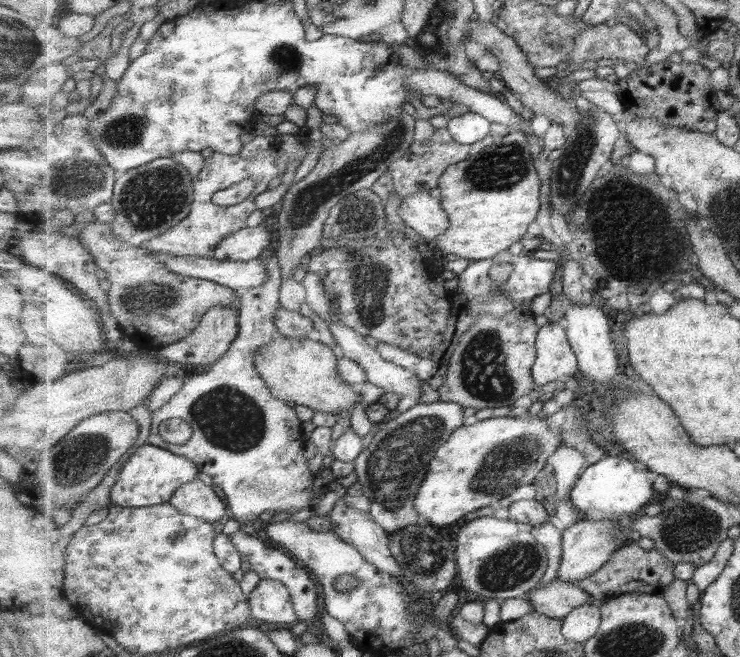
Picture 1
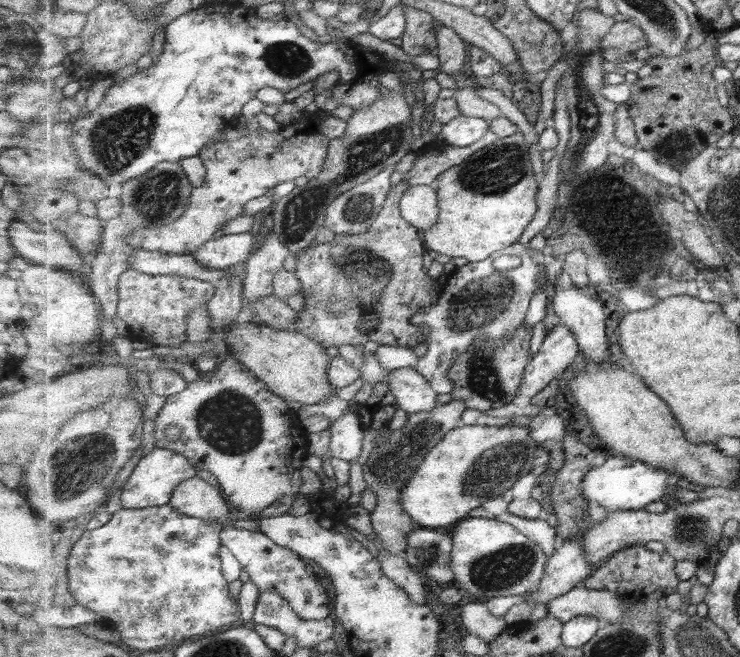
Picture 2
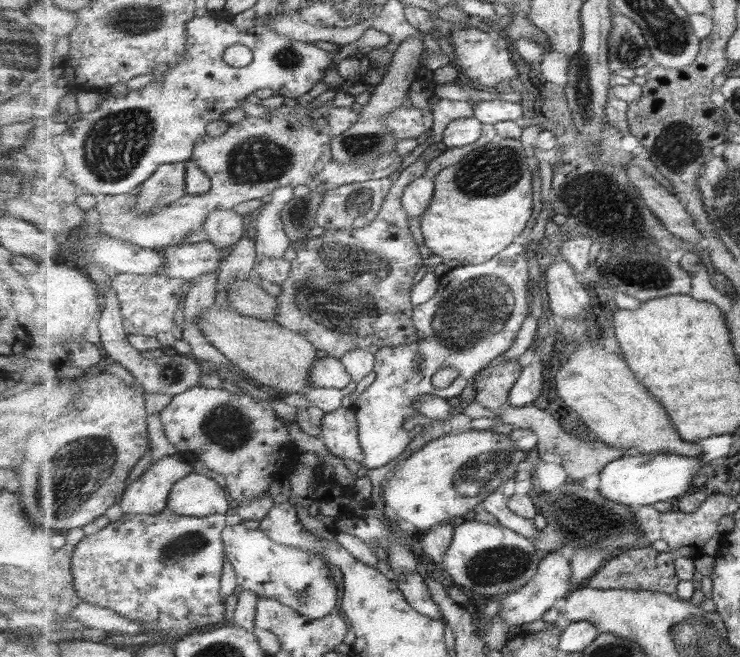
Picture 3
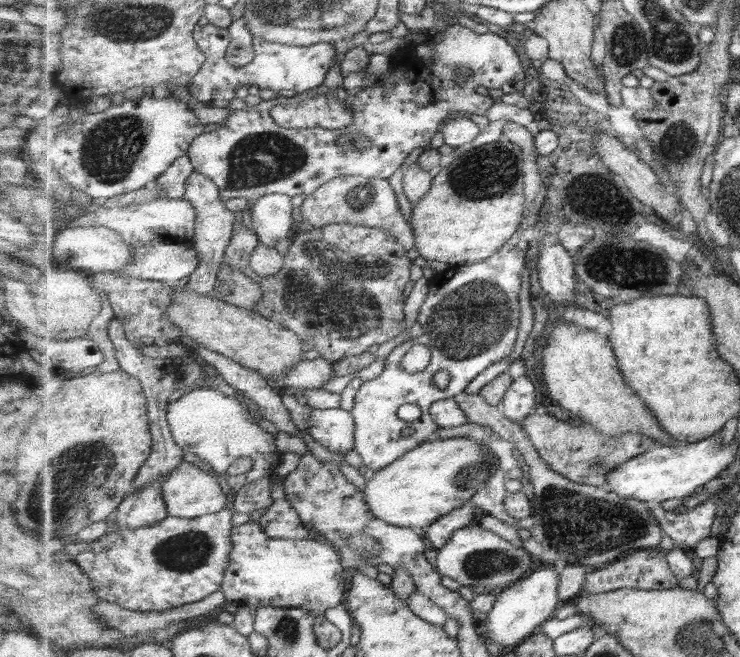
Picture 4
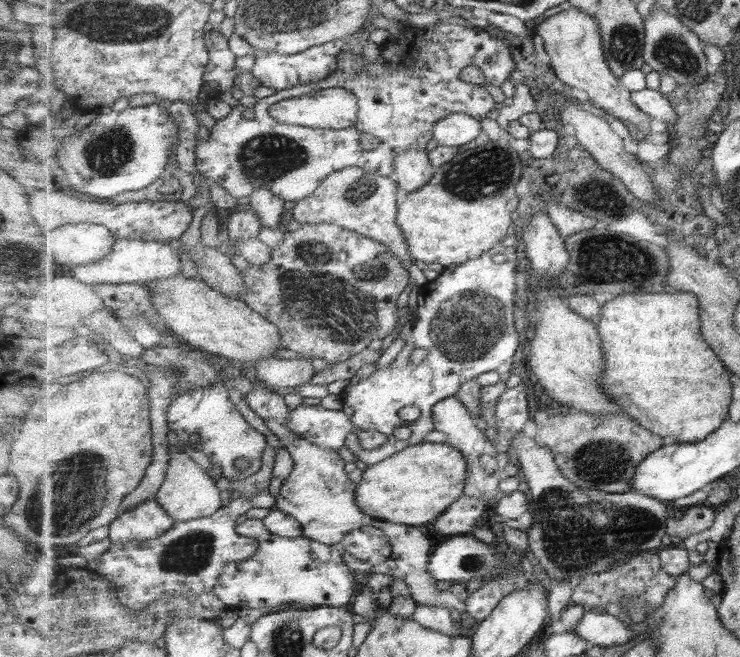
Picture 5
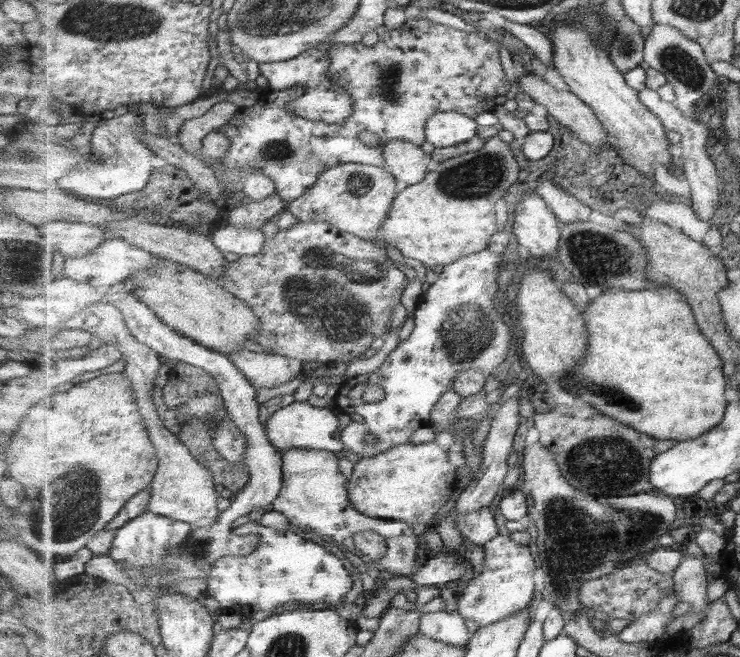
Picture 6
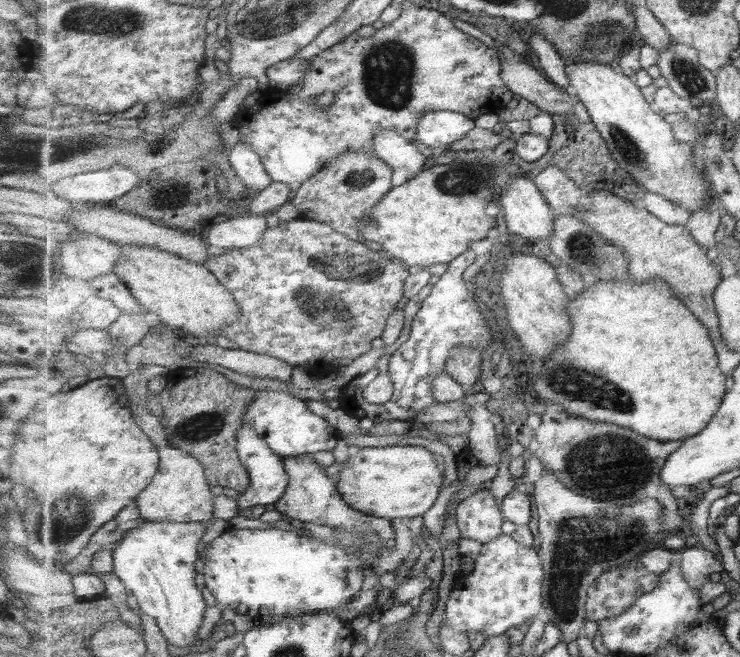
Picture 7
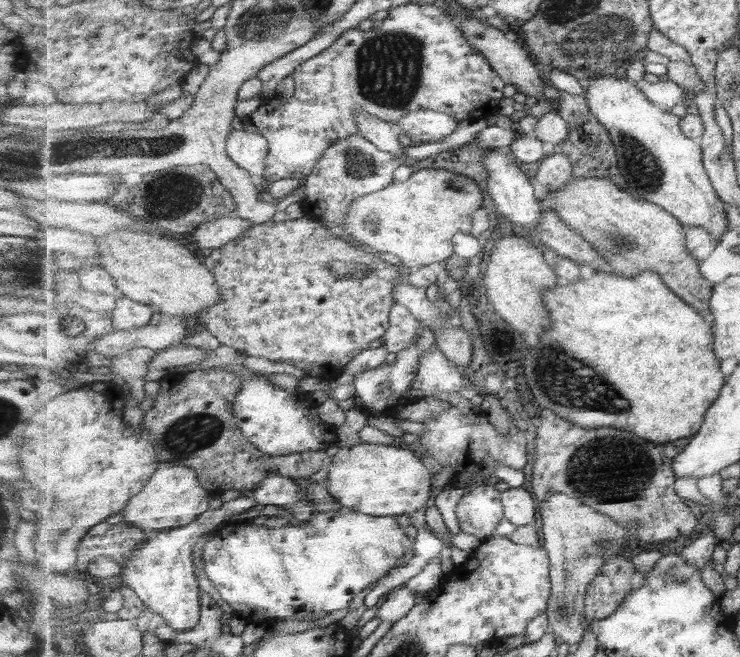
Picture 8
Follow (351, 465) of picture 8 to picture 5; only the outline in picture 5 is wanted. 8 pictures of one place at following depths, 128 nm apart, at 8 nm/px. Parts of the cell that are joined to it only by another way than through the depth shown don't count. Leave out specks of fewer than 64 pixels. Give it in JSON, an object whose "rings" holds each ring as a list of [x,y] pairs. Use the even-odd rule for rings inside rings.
{"rings":[[[424,442],[368,465],[357,484],[357,504],[368,516],[411,527],[433,525],[459,497],[463,497],[470,478],[470,463],[459,448],[445,443]]]}

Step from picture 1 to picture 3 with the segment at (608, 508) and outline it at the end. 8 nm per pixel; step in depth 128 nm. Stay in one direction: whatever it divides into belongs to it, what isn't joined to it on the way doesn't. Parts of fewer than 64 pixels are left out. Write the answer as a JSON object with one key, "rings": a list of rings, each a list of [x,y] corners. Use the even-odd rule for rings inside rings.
{"rings":[[[628,453],[623,458],[611,462],[599,475],[599,492],[607,499],[630,507],[651,506],[671,498],[679,499],[683,494],[693,491],[693,482],[701,466],[703,455],[689,457],[677,453]]]}

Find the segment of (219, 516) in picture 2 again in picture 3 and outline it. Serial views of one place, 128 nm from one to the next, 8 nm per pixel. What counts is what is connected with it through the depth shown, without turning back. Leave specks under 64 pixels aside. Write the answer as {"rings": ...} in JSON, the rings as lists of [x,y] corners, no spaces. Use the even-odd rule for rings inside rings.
{"rings":[[[194,472],[175,483],[168,501],[168,507],[177,514],[196,518],[227,514],[233,505],[226,487]]]}

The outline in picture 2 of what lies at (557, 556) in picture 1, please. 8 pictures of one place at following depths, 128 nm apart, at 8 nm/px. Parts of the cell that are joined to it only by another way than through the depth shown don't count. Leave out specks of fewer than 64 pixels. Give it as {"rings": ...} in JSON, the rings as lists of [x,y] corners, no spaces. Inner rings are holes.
{"rings":[[[508,509],[497,518],[499,521],[511,524],[517,530],[523,532],[543,548],[547,556],[552,557],[555,551],[564,544],[557,530],[545,522],[545,520],[529,520],[517,517]]]}

